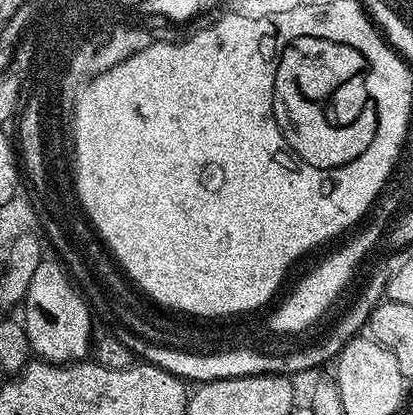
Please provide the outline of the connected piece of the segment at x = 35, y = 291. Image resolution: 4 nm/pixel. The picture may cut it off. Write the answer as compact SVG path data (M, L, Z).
M43 260L39 268L35 268L35 276L31 276L31 284L25 293L23 303L23 321L25 331L29 337L29 344L32 353L38 359L46 362L56 362L58 364L68 364L70 362L82 361L90 353L91 343L95 337L93 330L93 318L89 315L89 306L81 299L82 291L71 281L66 267L60 261L49 262Z

